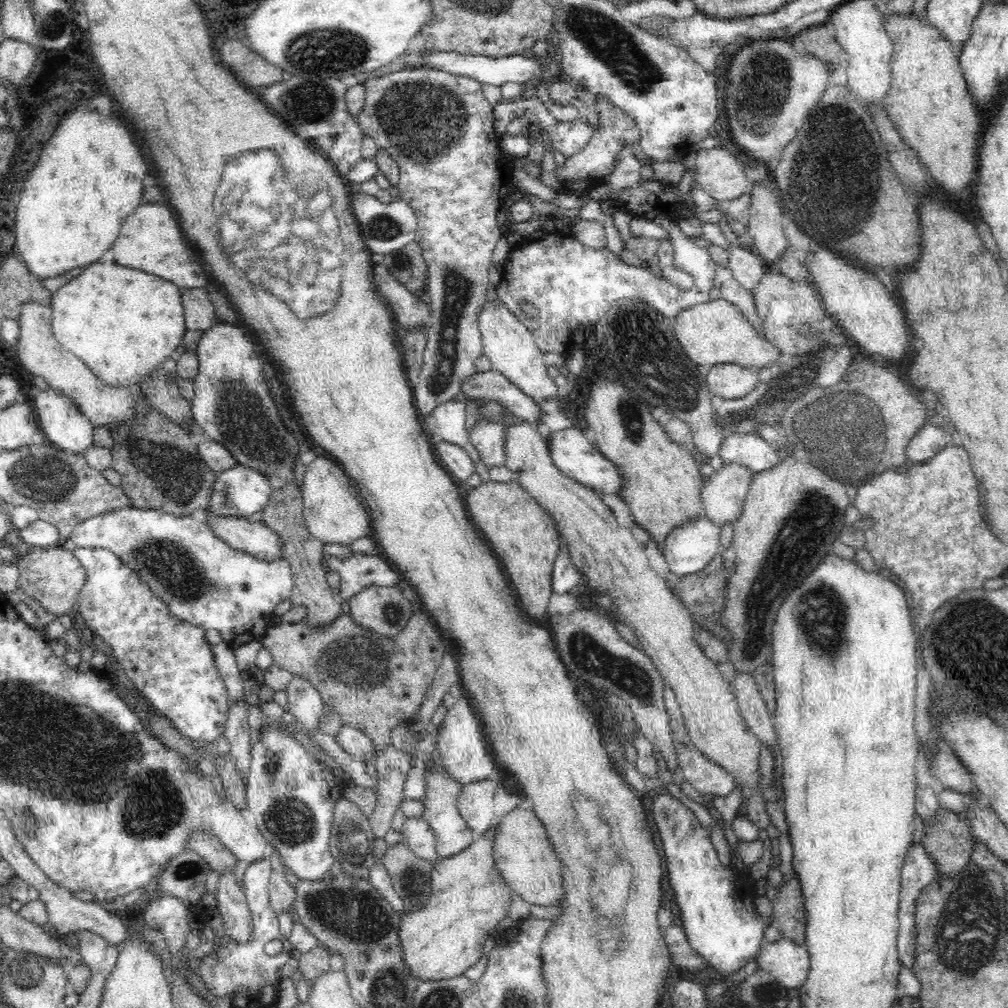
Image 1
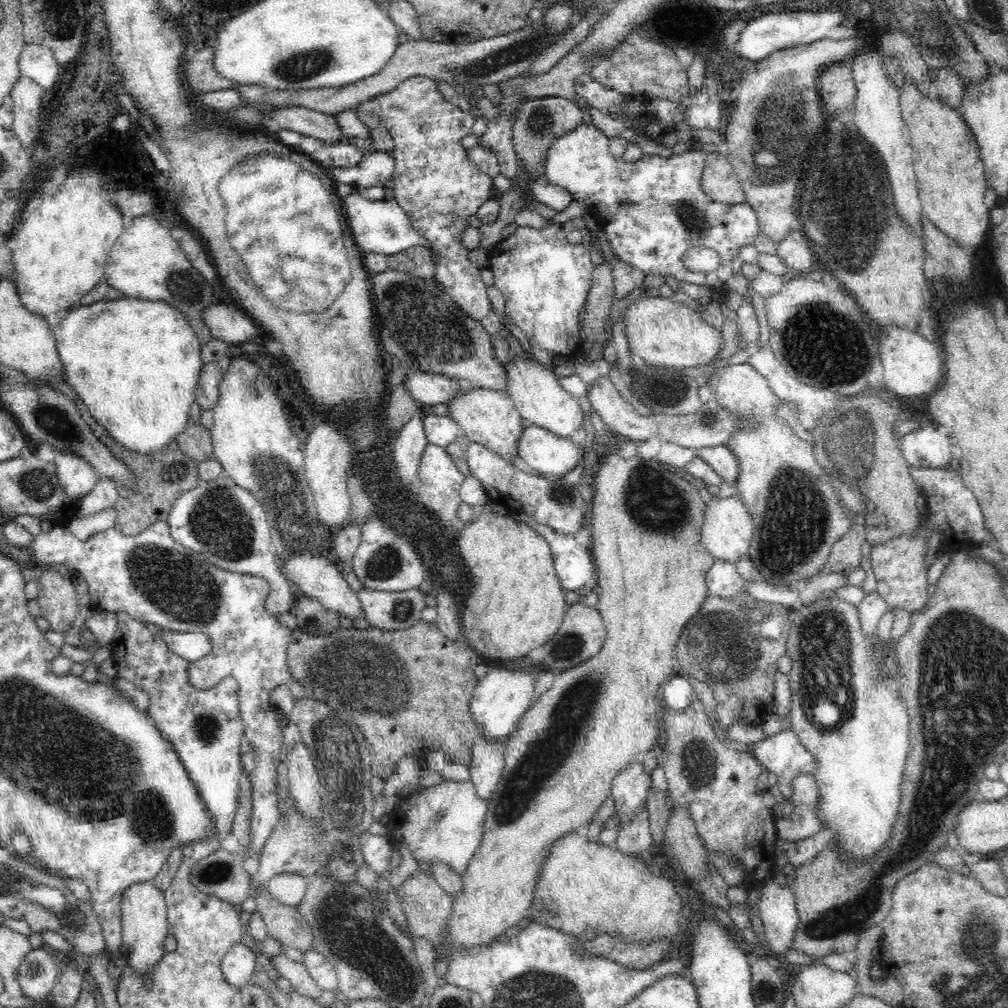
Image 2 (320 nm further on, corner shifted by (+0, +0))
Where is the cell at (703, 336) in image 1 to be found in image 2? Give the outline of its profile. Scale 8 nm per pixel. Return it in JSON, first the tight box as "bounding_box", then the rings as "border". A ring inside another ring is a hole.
{"bounding_box":[623,298,722,370],"border":[[[639,298],[634,300],[623,314],[626,336],[632,360],[650,366],[664,366],[682,370],[690,366],[700,367],[715,360],[722,348],[722,336],[702,316],[672,298]]]}

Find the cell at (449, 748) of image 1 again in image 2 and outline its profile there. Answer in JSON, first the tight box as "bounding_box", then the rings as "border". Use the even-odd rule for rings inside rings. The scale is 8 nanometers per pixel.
{"bounding_box":[468,667,537,743],"border":[[[494,667],[482,670],[468,706],[478,736],[488,737],[488,741],[505,743],[518,730],[521,717],[536,701],[536,681],[537,675],[520,670]]]}

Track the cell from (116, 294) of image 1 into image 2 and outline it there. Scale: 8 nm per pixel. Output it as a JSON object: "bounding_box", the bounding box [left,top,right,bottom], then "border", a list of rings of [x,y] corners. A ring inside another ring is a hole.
{"bounding_box":[52,297,205,454],"border":[[[126,297],[120,300],[104,300],[90,305],[79,304],[68,311],[65,318],[52,329],[54,330],[55,347],[57,348],[63,372],[66,374],[66,381],[70,388],[74,389],[77,397],[88,407],[92,418],[100,426],[103,426],[108,431],[108,434],[116,442],[120,443],[120,446],[138,454],[152,454],[152,452],[163,450],[166,444],[170,444],[172,440],[176,439],[178,434],[184,432],[184,428],[188,426],[190,421],[188,419],[190,406],[195,403],[194,388],[196,388],[196,382],[200,378],[202,366],[205,364],[200,355],[202,344],[200,344],[184,313],[176,310],[174,306],[170,306],[164,301]]]}

